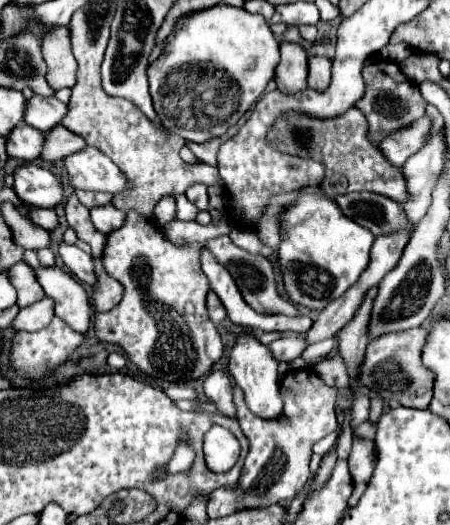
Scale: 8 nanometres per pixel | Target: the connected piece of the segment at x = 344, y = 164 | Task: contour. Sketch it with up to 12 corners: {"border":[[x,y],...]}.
{"border":[[358,108],[334,120],[290,112],[268,138],[326,166],[330,198],[410,198],[402,168],[370,142]]}

